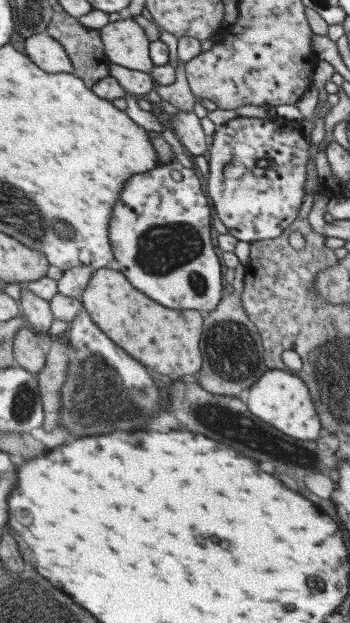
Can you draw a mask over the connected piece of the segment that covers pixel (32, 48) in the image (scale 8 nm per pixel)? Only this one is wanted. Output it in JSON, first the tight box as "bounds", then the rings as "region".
{"bounds":[24,32,73,74],"region":[[[44,32],[25,37],[24,51],[30,61],[46,73],[72,74],[73,65],[64,48]]]}

